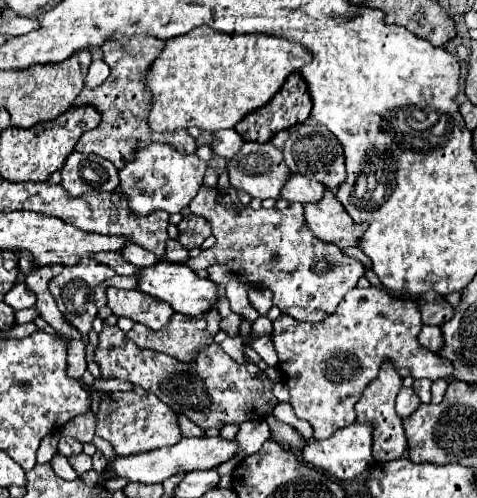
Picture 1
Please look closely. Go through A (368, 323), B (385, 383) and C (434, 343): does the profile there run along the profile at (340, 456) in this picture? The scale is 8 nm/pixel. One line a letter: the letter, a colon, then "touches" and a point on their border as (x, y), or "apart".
A: touches (335, 431)
B: touches (371, 436)
C: apart

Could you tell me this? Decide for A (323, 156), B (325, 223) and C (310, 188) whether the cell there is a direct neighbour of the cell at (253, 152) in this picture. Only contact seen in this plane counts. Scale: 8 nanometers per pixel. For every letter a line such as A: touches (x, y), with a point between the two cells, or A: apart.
A: touches (284, 161)
B: apart
C: touches (283, 185)

